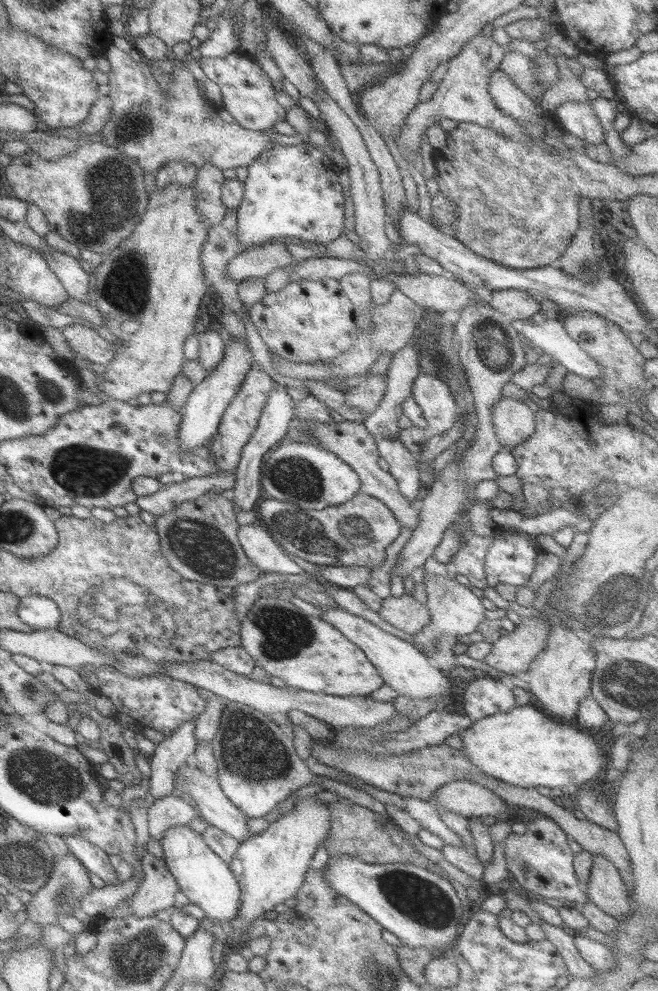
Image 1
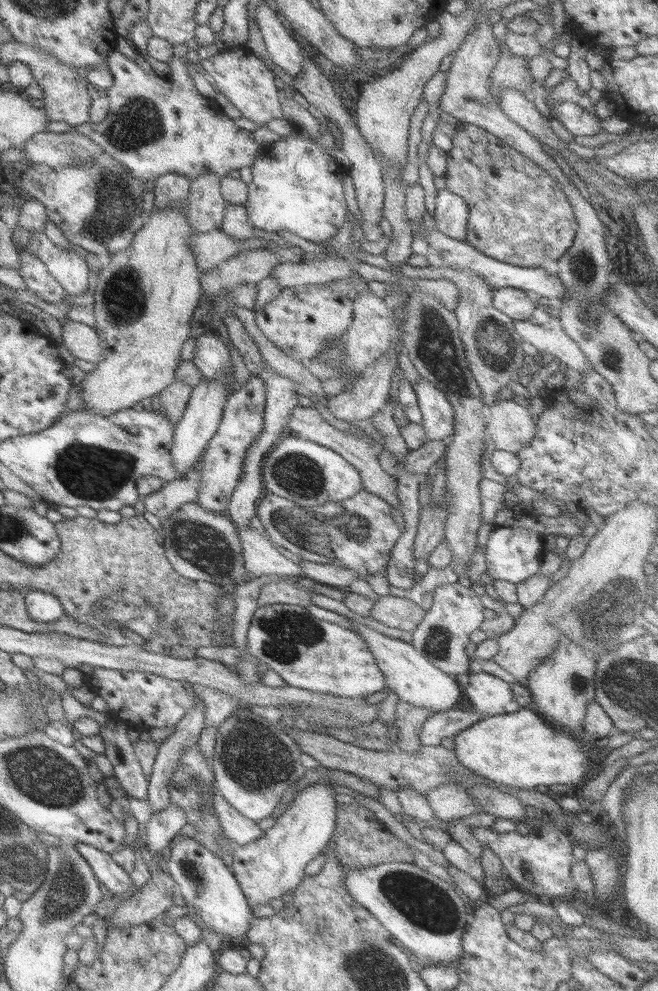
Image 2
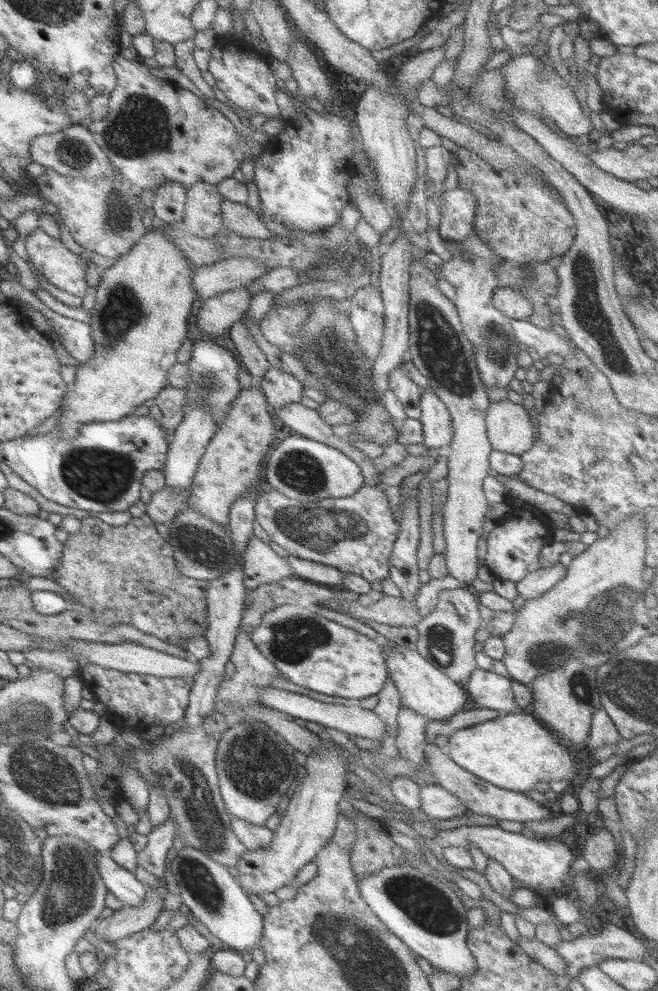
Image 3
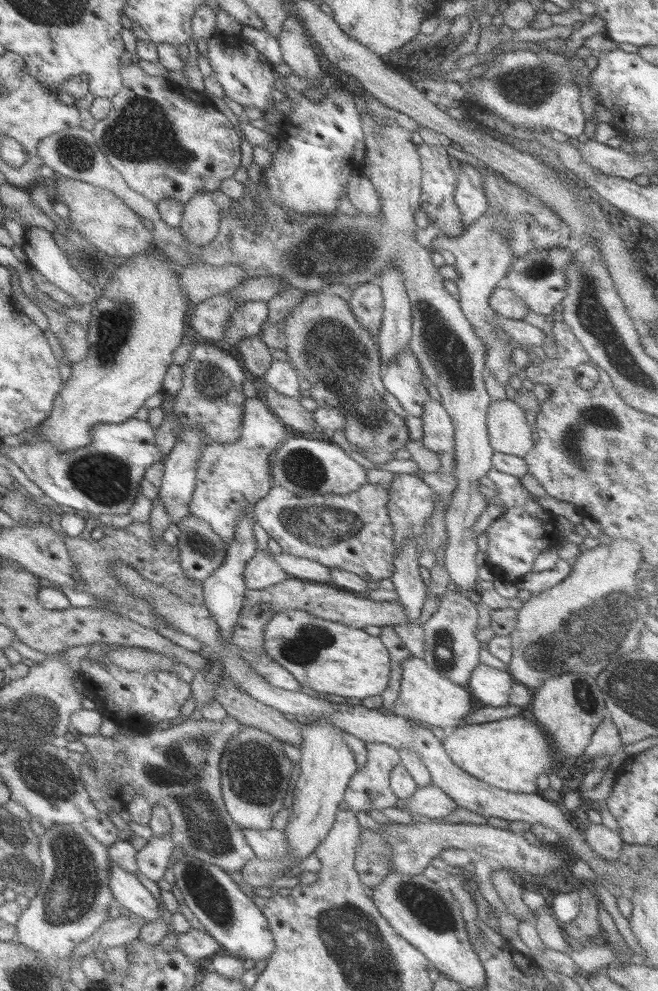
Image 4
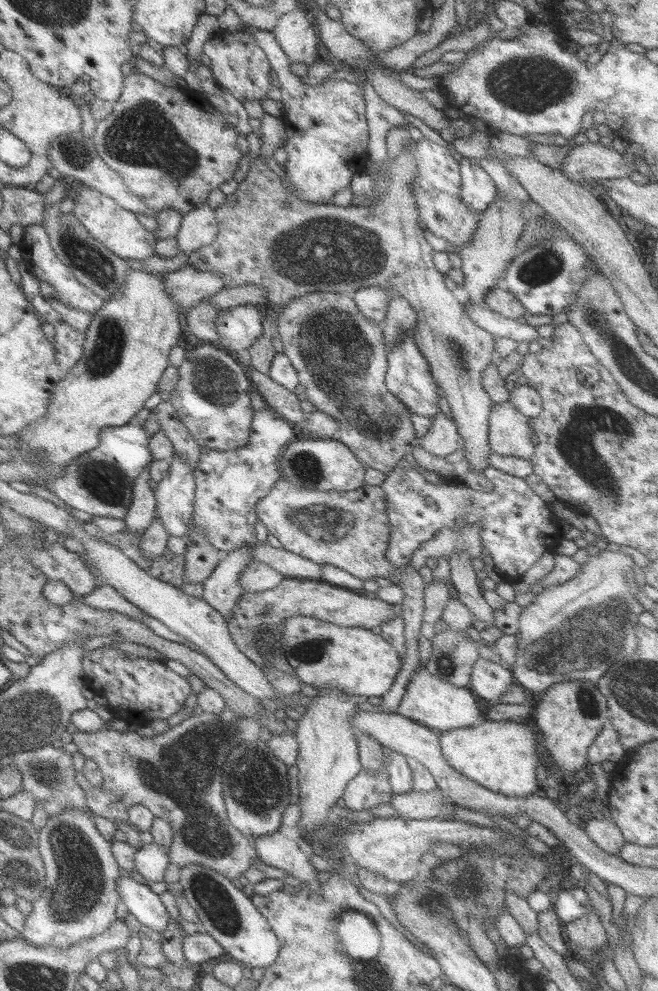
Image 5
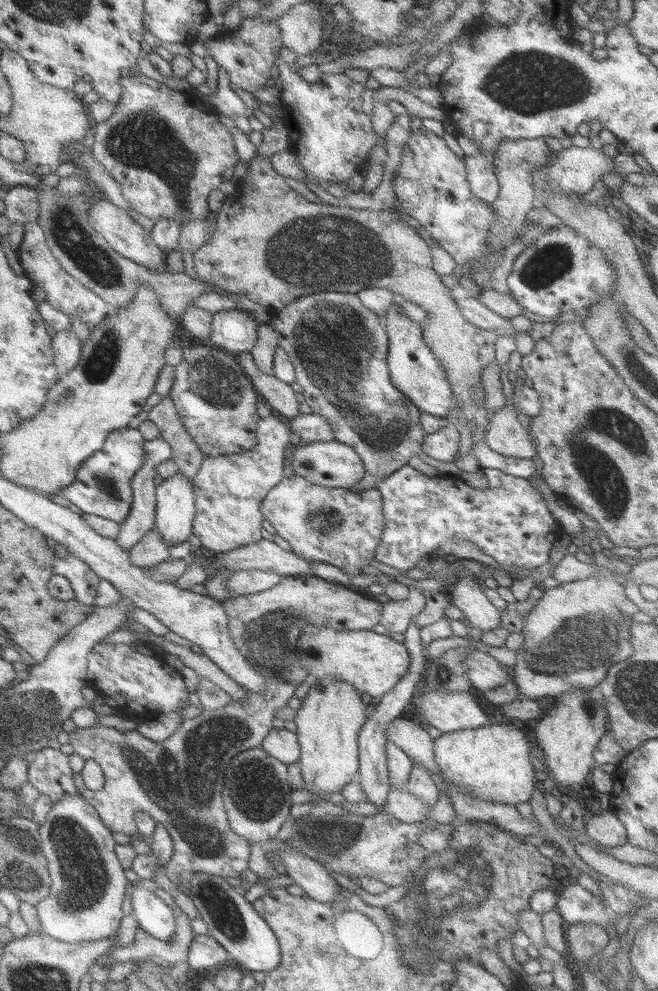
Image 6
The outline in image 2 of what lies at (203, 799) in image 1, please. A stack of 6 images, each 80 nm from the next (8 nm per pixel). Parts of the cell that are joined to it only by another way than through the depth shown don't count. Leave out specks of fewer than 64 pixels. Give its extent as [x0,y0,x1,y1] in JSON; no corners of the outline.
[211,788,264,846]

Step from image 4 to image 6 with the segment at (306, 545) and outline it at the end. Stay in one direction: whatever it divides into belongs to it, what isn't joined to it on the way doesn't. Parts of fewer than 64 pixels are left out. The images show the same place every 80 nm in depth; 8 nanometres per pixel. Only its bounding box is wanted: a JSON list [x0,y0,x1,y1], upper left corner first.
[259,476,383,576]

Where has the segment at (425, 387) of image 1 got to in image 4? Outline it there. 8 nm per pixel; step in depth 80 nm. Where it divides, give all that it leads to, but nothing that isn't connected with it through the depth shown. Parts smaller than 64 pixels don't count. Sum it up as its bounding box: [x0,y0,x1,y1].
[420,398,453,453]

